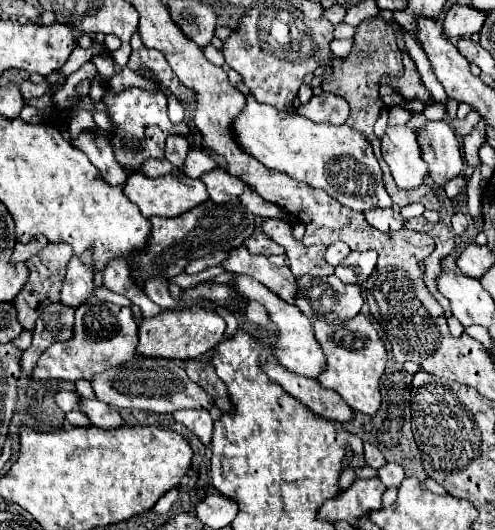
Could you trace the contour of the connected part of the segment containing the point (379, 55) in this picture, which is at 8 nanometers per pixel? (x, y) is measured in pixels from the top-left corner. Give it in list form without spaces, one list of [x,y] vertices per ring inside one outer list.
[[[374,16],[374,18],[360,22],[360,26],[356,28],[356,34],[354,34],[354,46],[352,46],[350,54],[346,58],[332,60],[332,74],[326,80],[322,80],[320,88],[322,88],[322,92],[332,92],[336,96],[342,96],[350,104],[348,124],[366,134],[366,138],[370,140],[370,144],[374,148],[374,154],[378,158],[381,170],[384,172],[384,186],[386,186],[390,198],[394,200],[394,204],[406,206],[412,202],[412,198],[438,198],[438,194],[426,184],[418,186],[416,190],[400,190],[388,170],[388,164],[382,158],[380,140],[378,140],[378,136],[374,136],[374,130],[372,130],[374,122],[380,116],[380,108],[384,106],[384,102],[378,96],[378,88],[380,88],[378,80],[384,74],[400,76],[400,70],[402,70],[402,54],[396,44],[396,32],[380,16]]]

